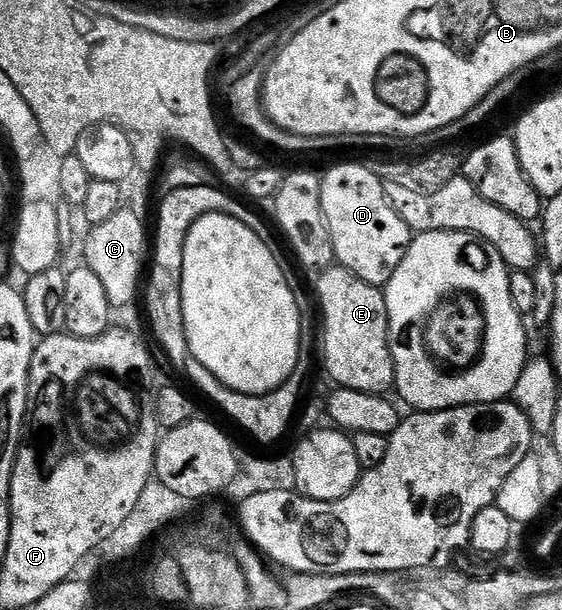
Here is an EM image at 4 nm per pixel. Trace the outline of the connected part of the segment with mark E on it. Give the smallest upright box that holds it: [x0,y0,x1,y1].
[319,263,395,394]

